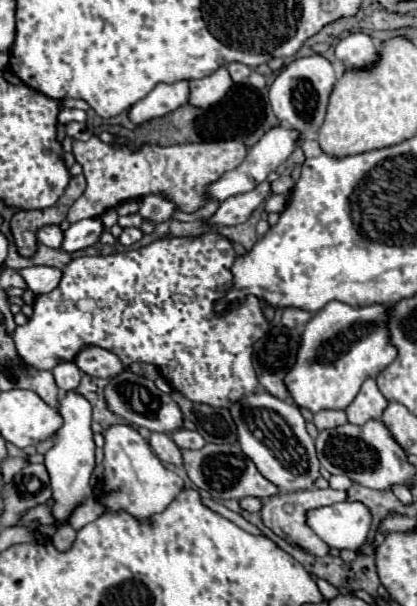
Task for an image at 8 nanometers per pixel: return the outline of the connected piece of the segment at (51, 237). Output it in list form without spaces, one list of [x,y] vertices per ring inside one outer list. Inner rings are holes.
[[[47,225],[37,231],[37,239],[47,247],[57,249],[63,243],[63,231],[59,229],[59,225]]]

